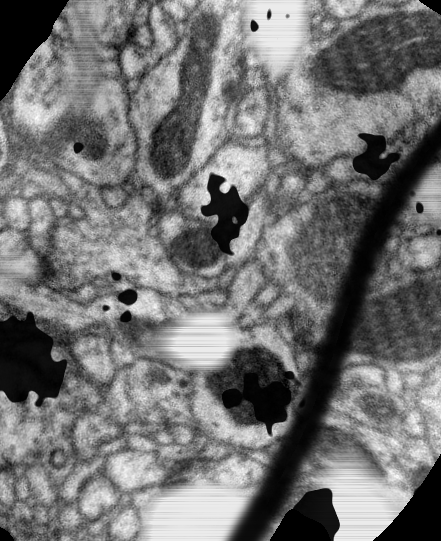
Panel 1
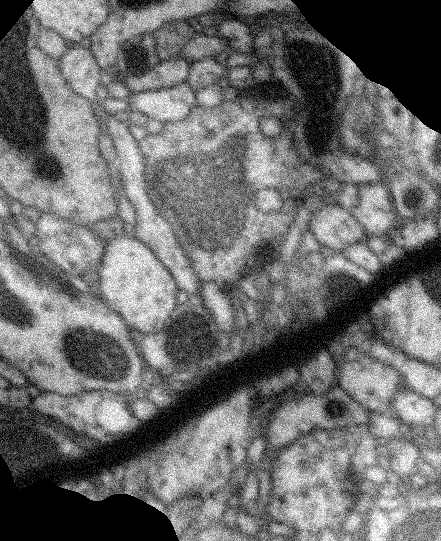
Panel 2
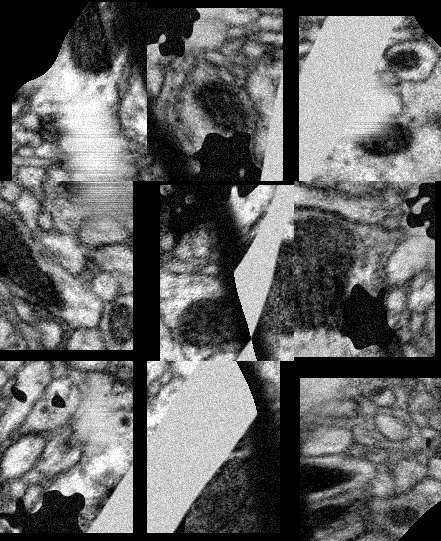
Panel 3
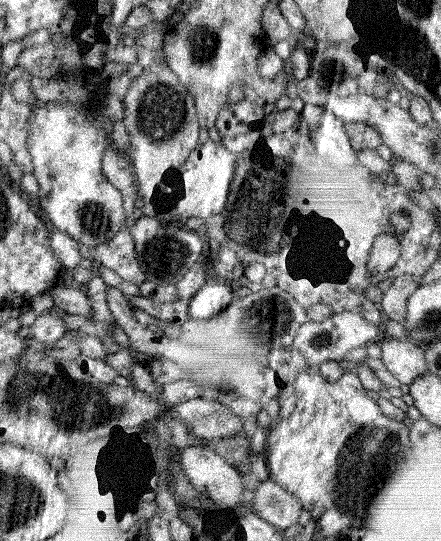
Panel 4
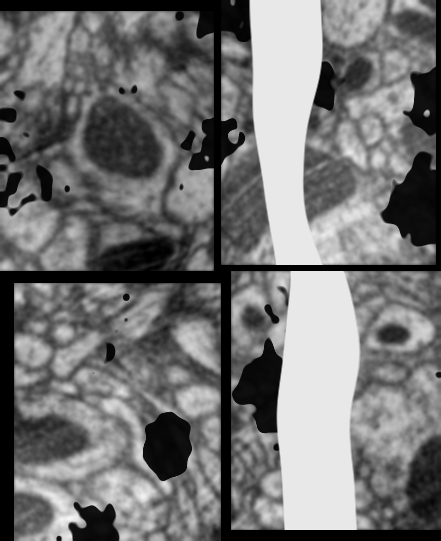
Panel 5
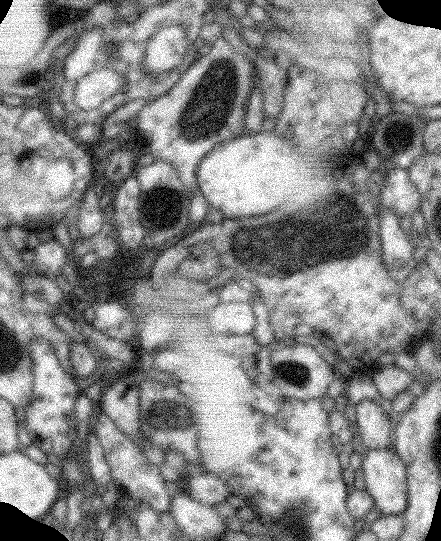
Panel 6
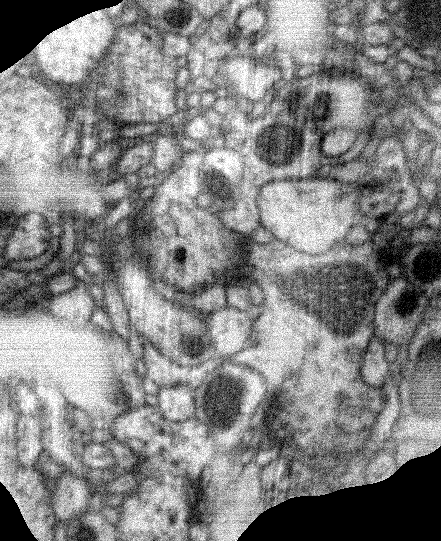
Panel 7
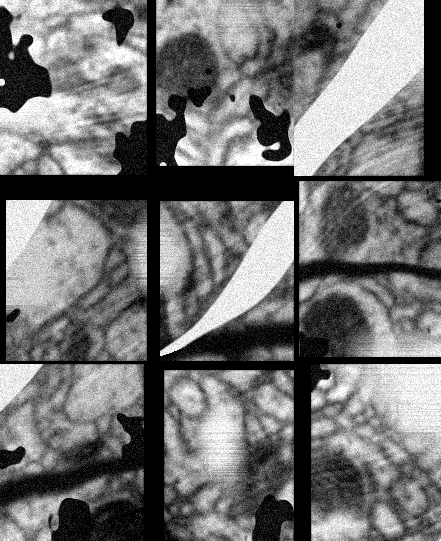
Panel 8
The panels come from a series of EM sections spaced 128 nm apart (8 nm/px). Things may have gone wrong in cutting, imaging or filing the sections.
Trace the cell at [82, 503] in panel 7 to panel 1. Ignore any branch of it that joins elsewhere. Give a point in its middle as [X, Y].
[97, 497]

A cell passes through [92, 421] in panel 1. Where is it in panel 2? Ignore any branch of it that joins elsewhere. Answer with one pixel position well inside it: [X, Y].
[317, 377]

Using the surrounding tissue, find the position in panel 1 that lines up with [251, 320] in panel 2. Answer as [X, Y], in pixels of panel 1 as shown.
[227, 309]

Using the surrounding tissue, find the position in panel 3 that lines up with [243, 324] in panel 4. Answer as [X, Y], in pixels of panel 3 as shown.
[213, 314]

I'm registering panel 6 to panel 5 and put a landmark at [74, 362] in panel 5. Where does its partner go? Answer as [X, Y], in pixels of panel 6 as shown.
[66, 293]

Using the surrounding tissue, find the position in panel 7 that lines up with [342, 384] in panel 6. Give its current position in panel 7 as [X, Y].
[246, 436]

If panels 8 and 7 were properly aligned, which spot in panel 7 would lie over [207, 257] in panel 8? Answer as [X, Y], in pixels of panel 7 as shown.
[161, 102]

